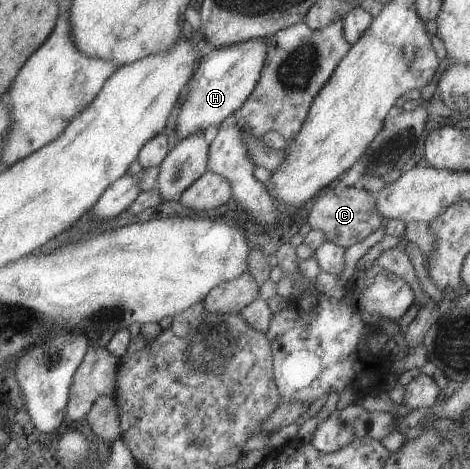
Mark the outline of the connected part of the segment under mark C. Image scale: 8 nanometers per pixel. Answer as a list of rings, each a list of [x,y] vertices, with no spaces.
[[[341,186],[324,191],[322,196],[314,201],[307,222],[313,229],[322,230],[328,241],[347,249],[376,232],[382,226],[382,218],[373,193],[366,189]]]

